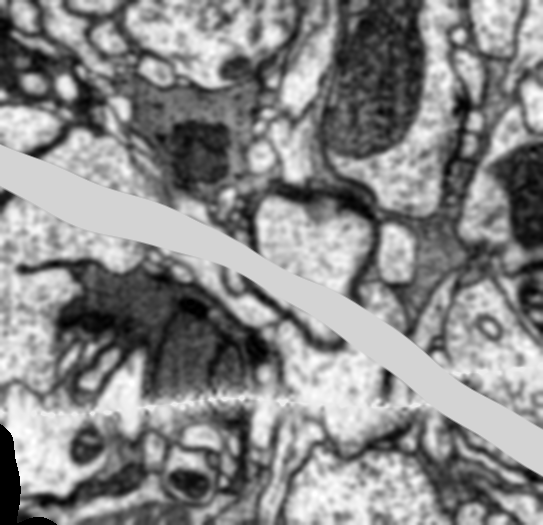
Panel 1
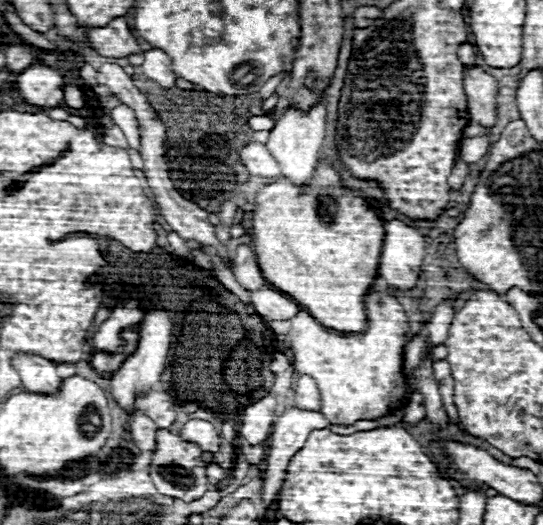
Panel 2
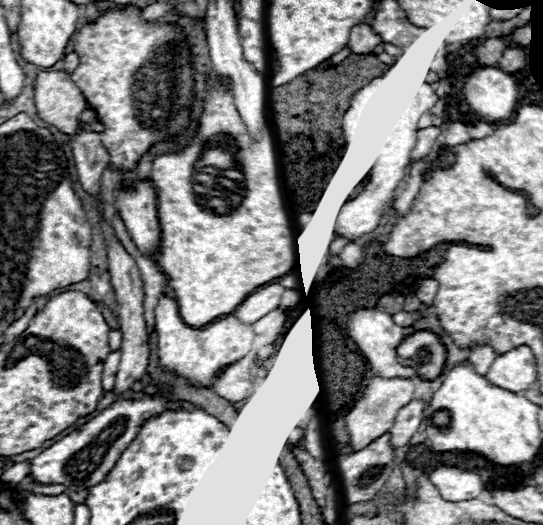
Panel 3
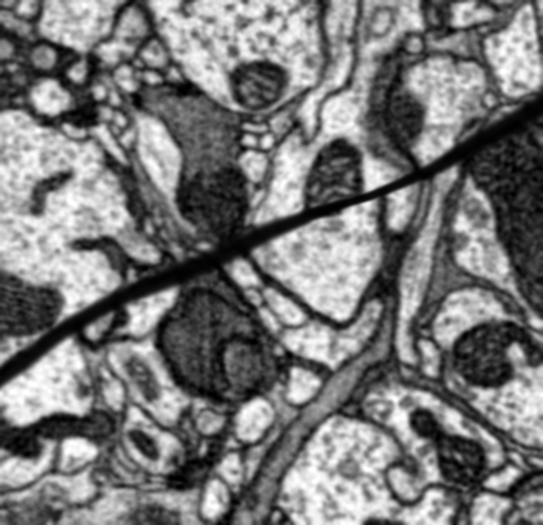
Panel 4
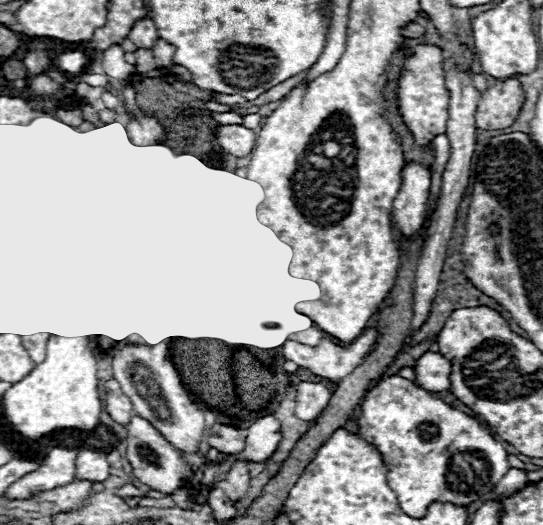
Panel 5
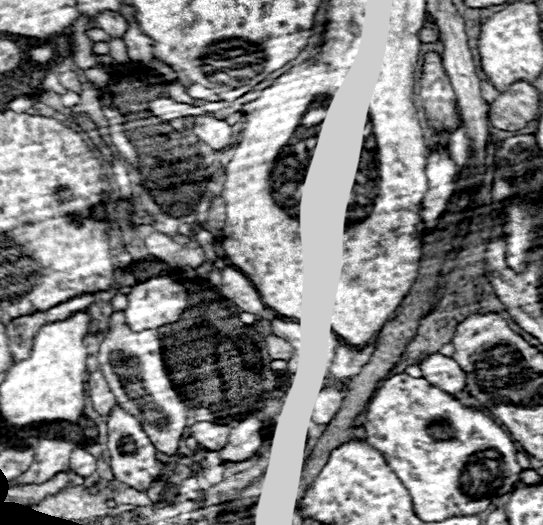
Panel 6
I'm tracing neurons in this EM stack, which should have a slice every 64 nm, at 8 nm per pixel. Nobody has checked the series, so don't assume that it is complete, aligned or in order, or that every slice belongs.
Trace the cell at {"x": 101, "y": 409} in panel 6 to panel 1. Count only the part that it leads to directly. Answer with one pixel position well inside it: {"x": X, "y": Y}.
{"x": 155, "y": 449}

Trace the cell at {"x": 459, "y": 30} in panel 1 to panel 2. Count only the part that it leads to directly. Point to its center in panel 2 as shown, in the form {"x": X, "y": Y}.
{"x": 466, "y": 52}

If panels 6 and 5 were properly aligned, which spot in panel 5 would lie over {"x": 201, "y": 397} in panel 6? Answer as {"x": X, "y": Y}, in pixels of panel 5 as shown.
{"x": 218, "y": 400}

